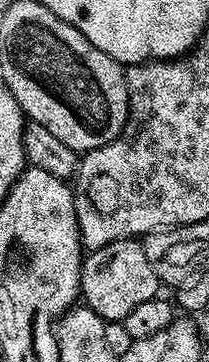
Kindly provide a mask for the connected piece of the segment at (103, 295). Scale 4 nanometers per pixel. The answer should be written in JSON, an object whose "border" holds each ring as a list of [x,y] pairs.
{"border":[[[137,239],[117,240],[108,246],[100,246],[83,259],[81,299],[85,307],[104,321],[121,322],[125,316],[132,314],[132,310],[136,310],[136,306],[140,306],[140,302],[148,302],[159,292],[156,270],[152,270],[152,262],[148,262],[148,254],[144,254]]]}

